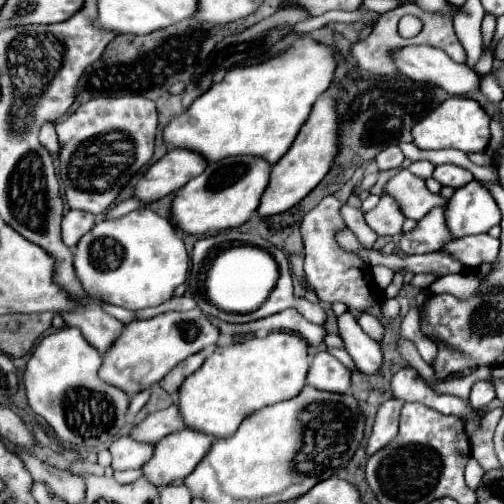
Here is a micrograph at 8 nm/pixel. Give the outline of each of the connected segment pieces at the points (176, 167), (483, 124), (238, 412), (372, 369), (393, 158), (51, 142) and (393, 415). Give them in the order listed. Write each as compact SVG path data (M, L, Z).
M188 148L168 150L140 178L140 182L136 184L134 196L146 204L160 200L160 198L180 190L192 178L200 176L204 168L208 168L208 162L198 152L188 150Z
M452 96L446 102L442 102L440 108L432 110L432 114L428 114L428 118L422 118L412 128L412 138L420 150L456 148L466 154L482 152L490 142L490 116L474 98Z
M272 332L264 338L216 346L202 368L180 386L180 414L186 426L216 438L228 438L238 430L242 420L256 410L294 398L306 386L308 366L308 344L300 336L288 332Z
M346 312L338 318L340 338L344 342L346 352L356 362L356 368L364 374L376 374L382 366L382 352L378 342L374 342L356 322L356 318Z
M390 144L376 156L378 170L390 170L390 168L400 168L404 162L404 154L396 144Z
M48 122L48 124L42 126L42 130L40 130L40 142L42 142L42 146L44 146L50 154L58 154L58 152L60 152L58 136L56 136L56 132L54 132L54 124L52 124L52 122Z
M394 398L380 406L380 410L376 414L376 422L374 422L372 434L368 438L366 456L372 456L380 448L384 448L398 434L398 420L400 420L402 406L404 406L404 402L398 402Z

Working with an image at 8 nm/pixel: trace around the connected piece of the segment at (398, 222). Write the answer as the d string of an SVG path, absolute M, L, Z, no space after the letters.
M382 196L378 206L366 214L366 224L378 236L396 236L402 232L404 214L398 210L398 204L390 196Z

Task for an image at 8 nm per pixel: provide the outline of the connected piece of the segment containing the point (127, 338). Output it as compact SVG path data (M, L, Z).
M200 308L188 312L166 312L150 320L130 322L114 346L104 354L100 378L134 396L136 392L158 384L178 362L204 348L216 346L220 334L220 328L214 326Z

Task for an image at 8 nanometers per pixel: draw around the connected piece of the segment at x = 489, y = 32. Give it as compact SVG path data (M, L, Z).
M486 14L482 20L482 48L488 48L494 36L494 28L496 28L496 18Z

